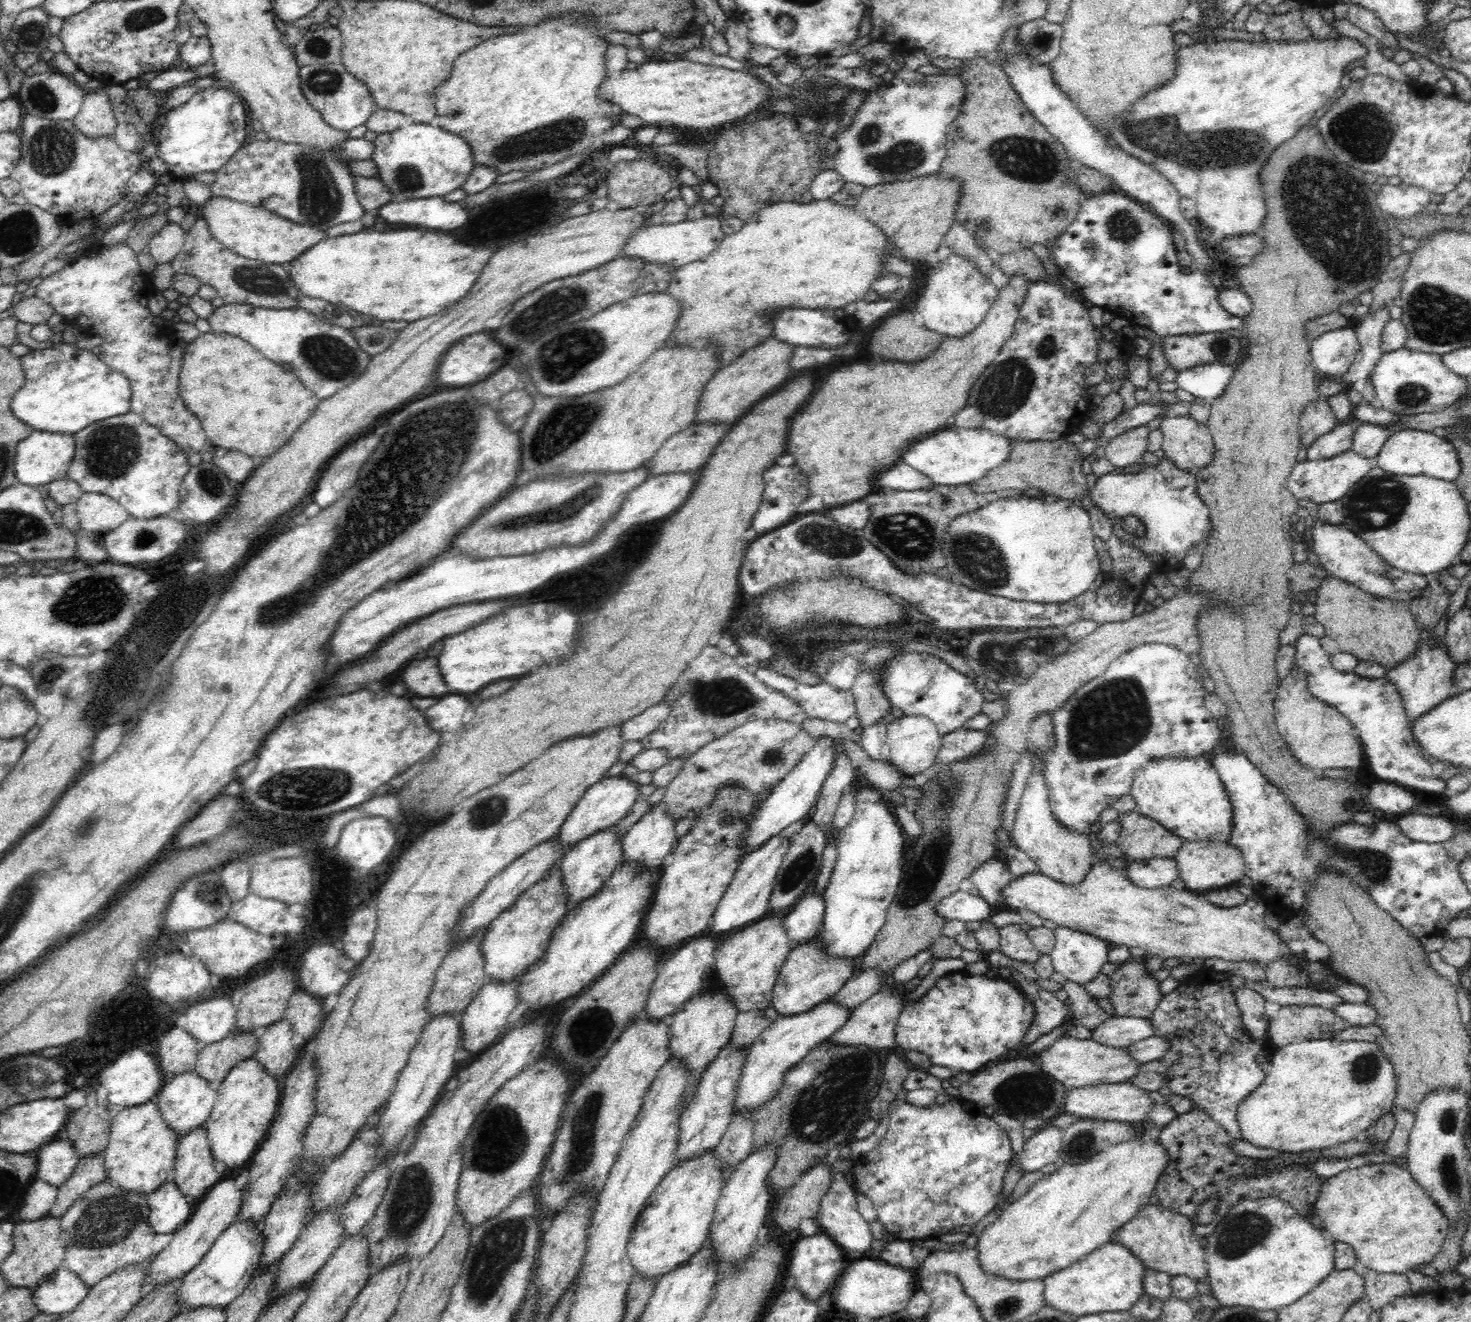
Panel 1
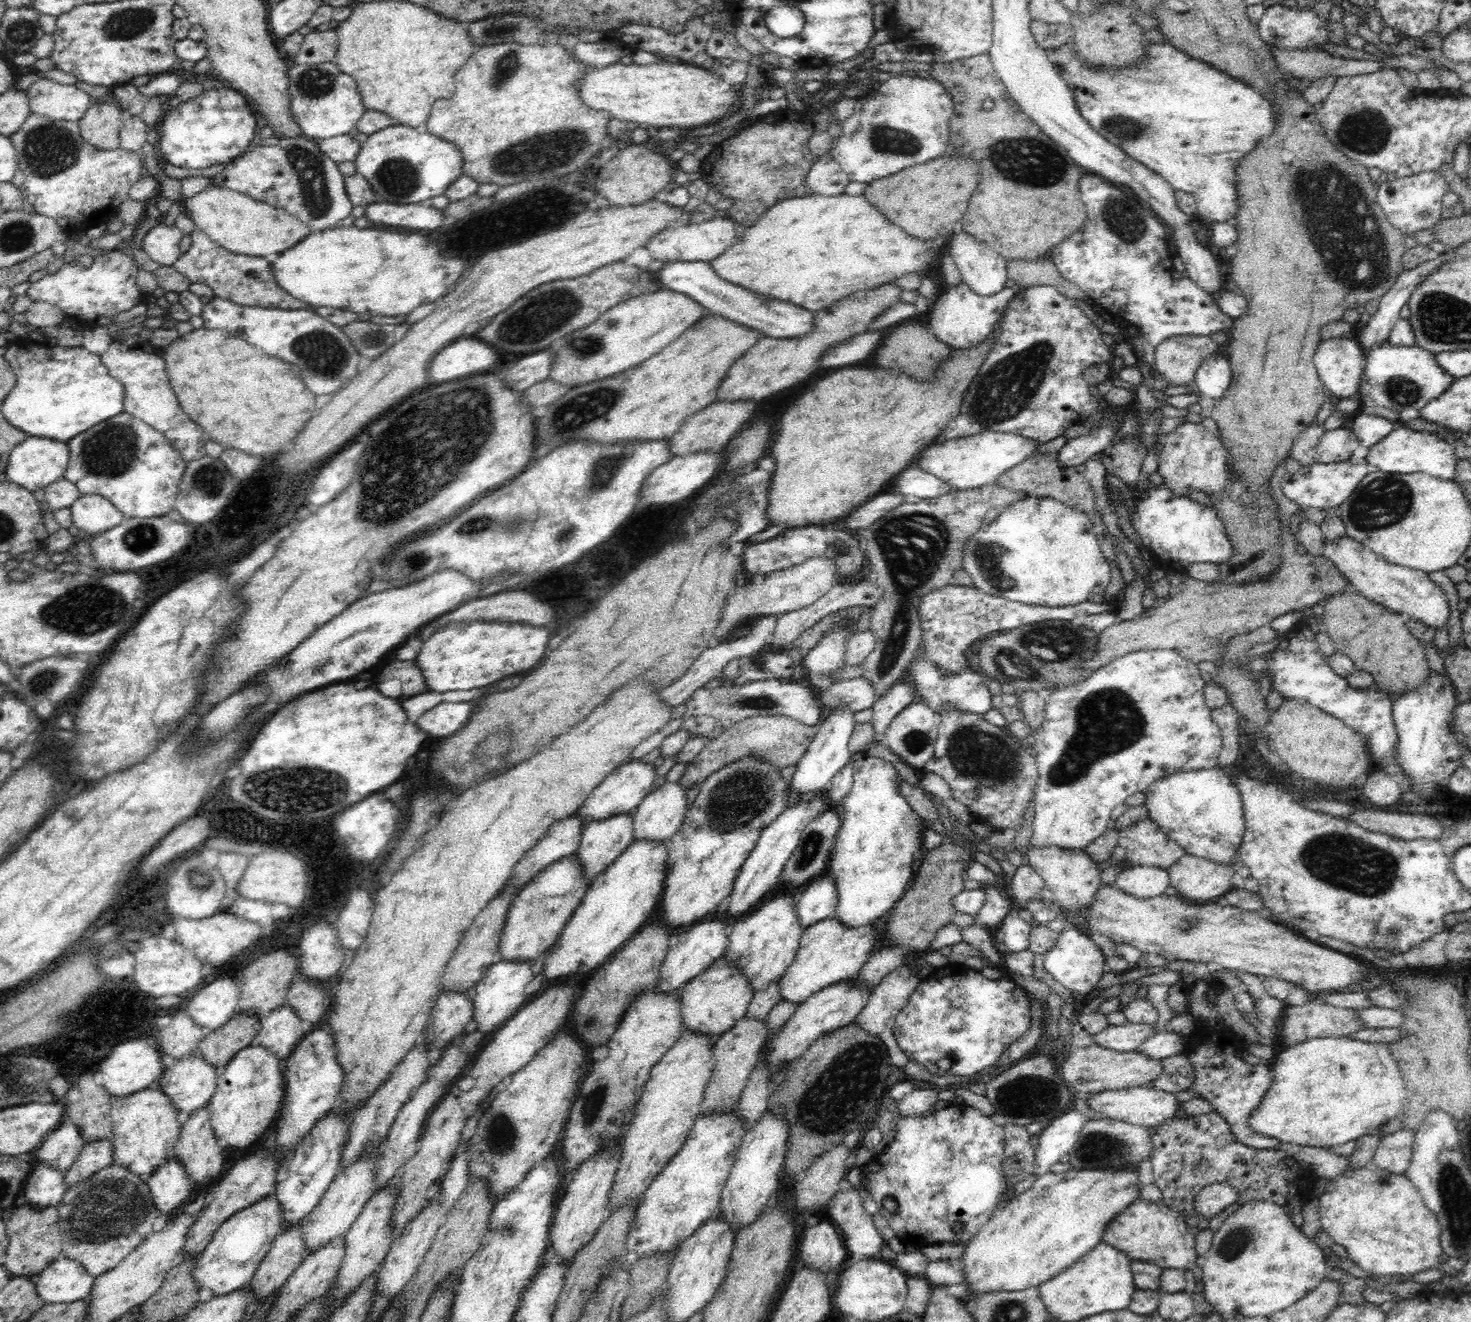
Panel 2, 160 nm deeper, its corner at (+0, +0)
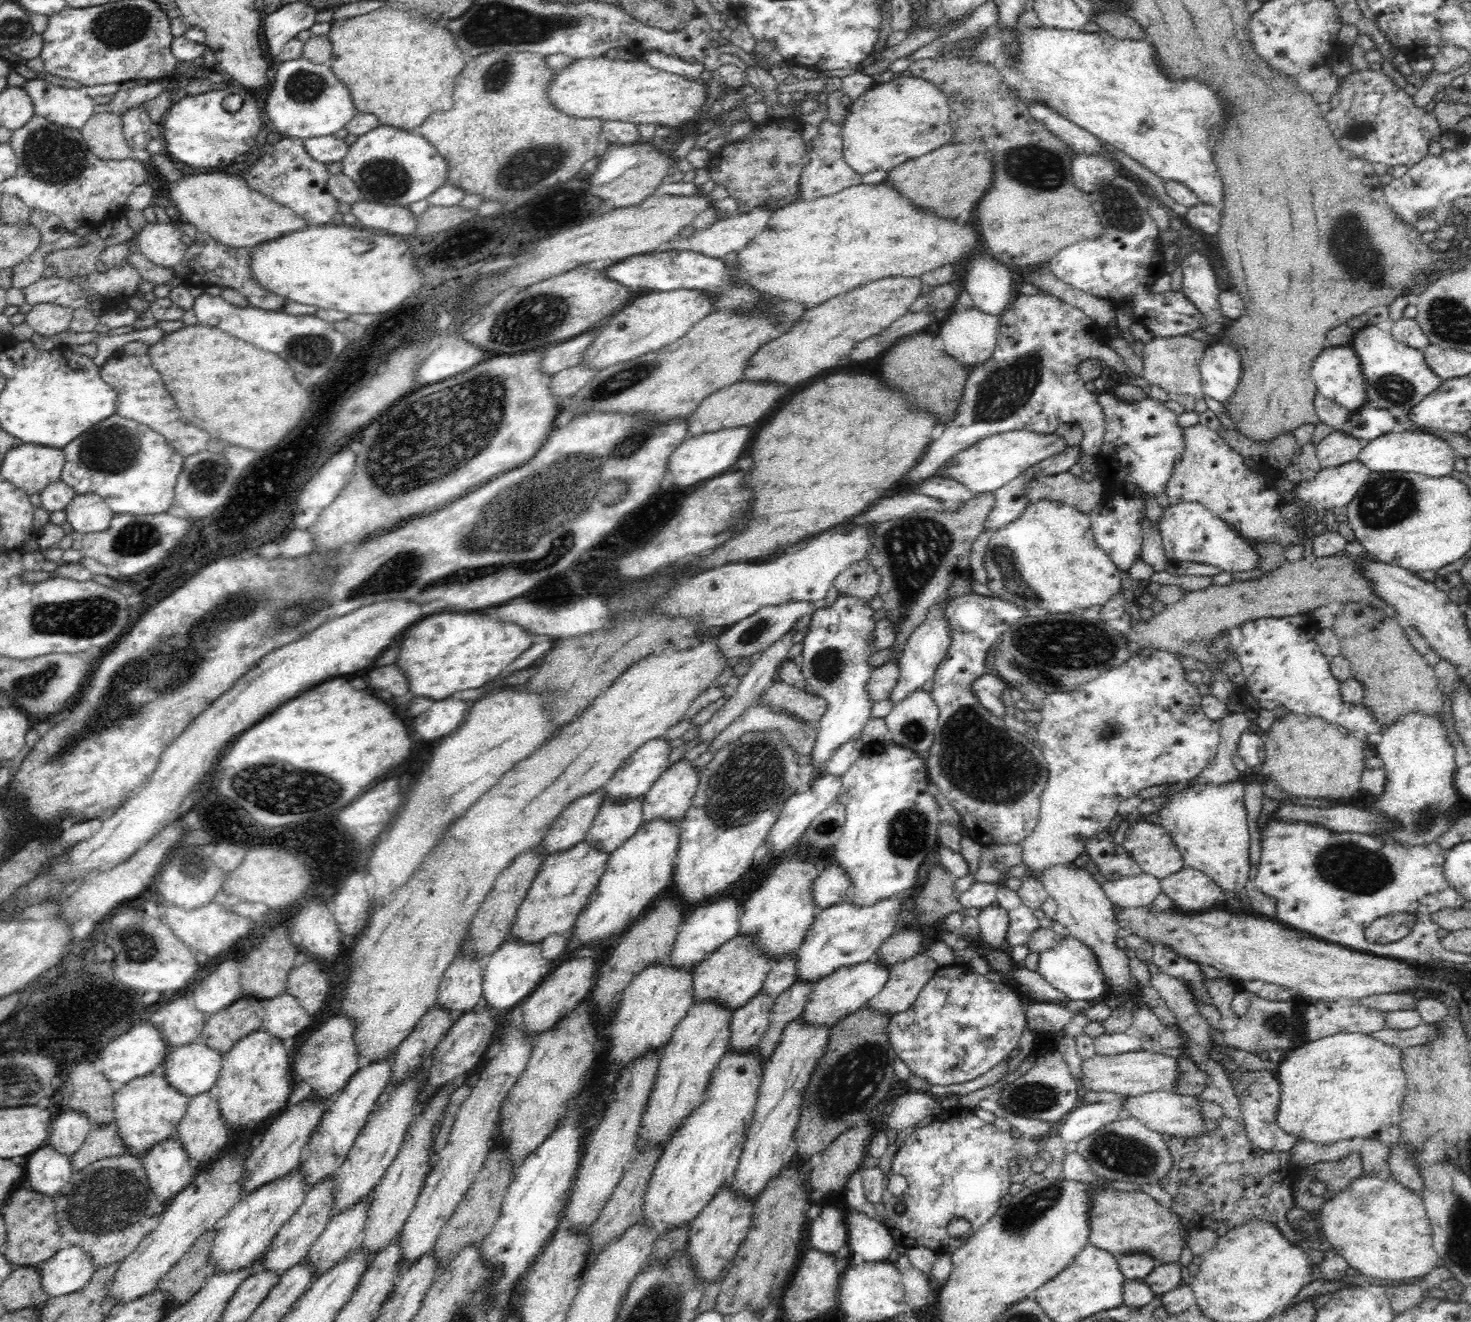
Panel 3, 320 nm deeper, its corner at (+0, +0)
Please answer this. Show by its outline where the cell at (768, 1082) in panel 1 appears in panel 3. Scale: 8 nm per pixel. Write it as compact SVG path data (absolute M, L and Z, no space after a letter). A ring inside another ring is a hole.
M870 959L854 966L841 966L832 974L821 978L816 982L812 994L808 996L808 1002L804 1006L802 1019L810 1025L824 1025L832 1027L840 1019L866 1005L881 990L890 974L889 968L882 965L878 959Z

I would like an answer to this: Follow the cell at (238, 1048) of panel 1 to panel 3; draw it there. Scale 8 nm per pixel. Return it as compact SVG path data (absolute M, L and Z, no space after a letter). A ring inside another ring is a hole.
M242 996L207 1018L201 1040L226 1054L241 1038L263 1027L265 1008L256 997Z

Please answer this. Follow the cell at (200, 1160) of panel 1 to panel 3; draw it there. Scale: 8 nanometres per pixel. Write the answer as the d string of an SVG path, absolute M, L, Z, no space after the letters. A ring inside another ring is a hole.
M216 1085L210 1090L197 1094L188 1101L187 1111L175 1128L175 1135L182 1141L182 1146L192 1160L198 1160L200 1168L208 1166L210 1162L222 1152L228 1142L228 1128L216 1098Z

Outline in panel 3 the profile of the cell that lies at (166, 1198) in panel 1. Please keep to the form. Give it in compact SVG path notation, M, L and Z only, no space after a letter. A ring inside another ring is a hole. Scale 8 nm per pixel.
M174 1135L152 1146L143 1156L149 1185L161 1203L167 1203L193 1181L190 1157Z

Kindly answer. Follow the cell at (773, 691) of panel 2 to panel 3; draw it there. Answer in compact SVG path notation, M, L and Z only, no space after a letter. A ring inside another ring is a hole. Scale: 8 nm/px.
M780 680L772 682L752 705L764 705L770 710L794 716L800 721L815 725L827 708L826 700L820 695L810 694Z

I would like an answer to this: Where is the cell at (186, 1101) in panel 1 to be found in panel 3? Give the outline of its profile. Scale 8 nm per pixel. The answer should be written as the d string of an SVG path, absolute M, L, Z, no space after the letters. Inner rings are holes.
M201 1039L184 1046L173 1046L164 1060L166 1080L190 1100L216 1085L223 1055Z

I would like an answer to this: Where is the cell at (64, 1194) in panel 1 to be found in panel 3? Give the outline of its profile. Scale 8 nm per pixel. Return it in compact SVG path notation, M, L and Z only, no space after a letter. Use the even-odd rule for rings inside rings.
M116 1123L98 1127L91 1125L90 1132L81 1147L71 1156L72 1172L82 1170L101 1158L126 1153L126 1145L116 1129Z

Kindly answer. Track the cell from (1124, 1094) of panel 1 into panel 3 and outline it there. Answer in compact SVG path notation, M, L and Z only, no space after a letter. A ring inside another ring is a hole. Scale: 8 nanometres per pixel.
M1152 1091L1136 1096L1125 1096L1124 1109L1126 1114L1140 1122L1143 1122L1150 1130L1163 1134L1164 1136L1181 1136L1182 1138L1192 1138L1206 1134L1208 1128L1204 1123L1204 1114L1200 1111L1202 1100L1197 1096L1178 1094L1173 1091Z

